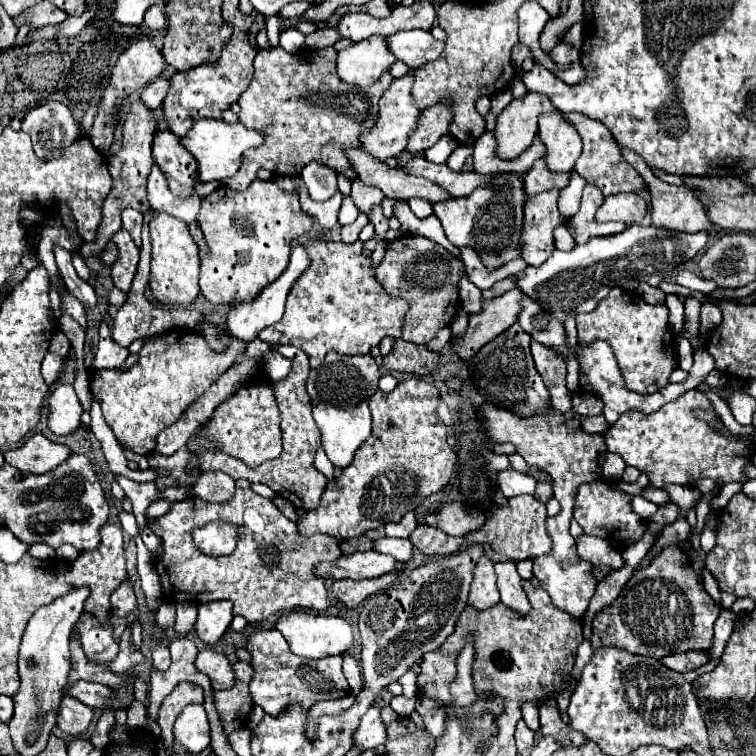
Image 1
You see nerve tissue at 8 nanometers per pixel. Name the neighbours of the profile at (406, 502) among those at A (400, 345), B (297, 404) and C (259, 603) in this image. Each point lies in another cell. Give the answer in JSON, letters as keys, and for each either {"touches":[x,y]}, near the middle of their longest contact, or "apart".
{"A":{"touches":[419,376]},"B":{"touches":[320,499]},"C":{"touches":[313,533]}}

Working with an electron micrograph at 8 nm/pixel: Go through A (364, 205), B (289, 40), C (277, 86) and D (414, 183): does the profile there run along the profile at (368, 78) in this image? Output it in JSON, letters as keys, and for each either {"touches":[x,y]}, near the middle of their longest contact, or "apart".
{"A":"apart","B":"apart","C":{"touches":[354,84]},"D":"apart"}

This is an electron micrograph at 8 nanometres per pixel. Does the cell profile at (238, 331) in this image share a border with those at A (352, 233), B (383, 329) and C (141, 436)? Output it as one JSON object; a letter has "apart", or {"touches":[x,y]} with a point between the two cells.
{"A":"apart","B":{"touches":[290,290]},"C":{"touches":[237,338]}}

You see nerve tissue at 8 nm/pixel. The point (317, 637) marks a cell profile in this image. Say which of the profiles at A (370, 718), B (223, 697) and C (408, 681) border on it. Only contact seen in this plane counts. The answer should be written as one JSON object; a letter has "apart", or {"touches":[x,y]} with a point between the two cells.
{"A":"apart","B":"apart","C":"apart"}

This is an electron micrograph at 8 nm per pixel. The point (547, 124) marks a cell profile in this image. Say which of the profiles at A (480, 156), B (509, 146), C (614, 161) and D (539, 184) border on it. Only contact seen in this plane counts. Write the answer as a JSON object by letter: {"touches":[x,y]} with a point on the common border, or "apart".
{"A":{"touches":[544,144]},"B":{"touches":[539,116]},"C":{"touches":[579,134]},"D":{"touches":[553,169]}}

